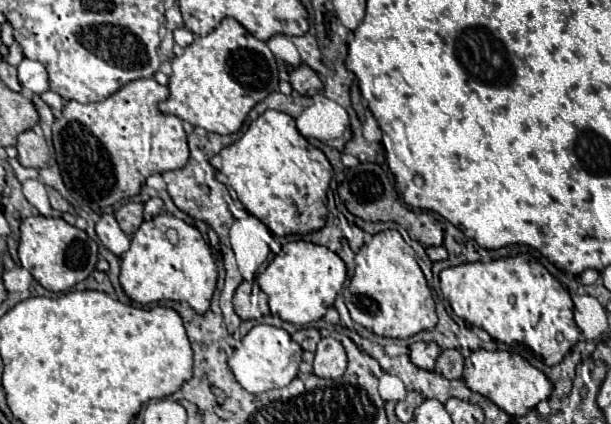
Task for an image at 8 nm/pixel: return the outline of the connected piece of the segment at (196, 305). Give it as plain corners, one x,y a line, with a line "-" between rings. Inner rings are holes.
166,212
154,216
150,222
142,222
132,236
128,252
120,258
120,286
124,294
138,304
174,300
186,302
190,308
194,308
194,312
202,314
210,308
216,280
218,270
210,246
206,244
202,234
194,226
188,226
186,222
-
168,228
174,228
178,232
178,244
168,242

